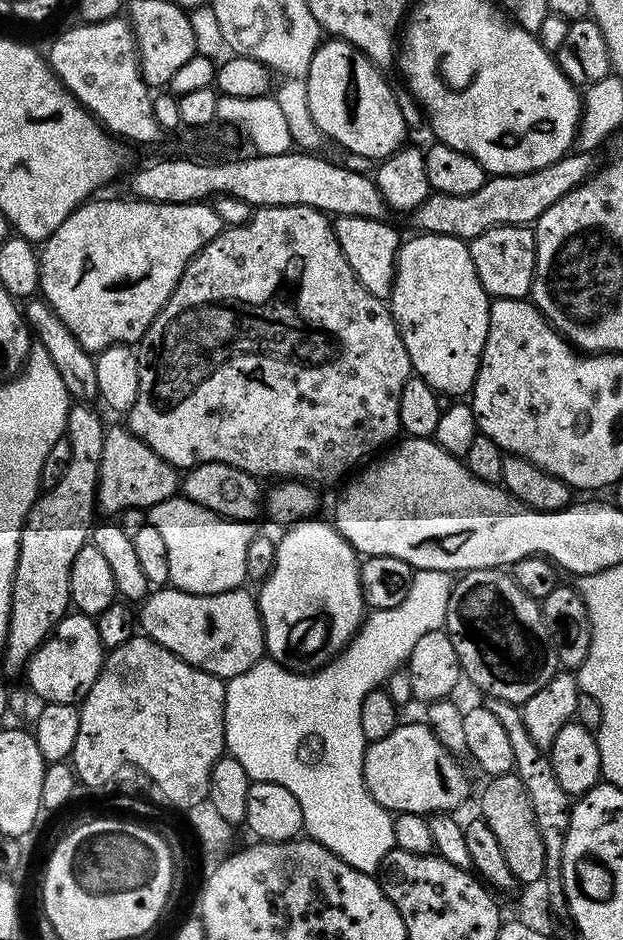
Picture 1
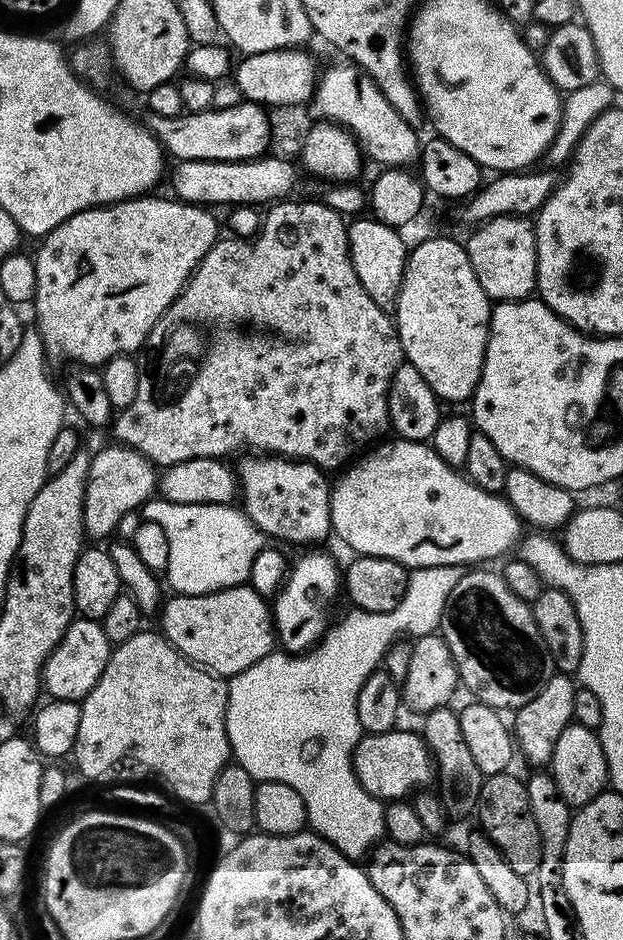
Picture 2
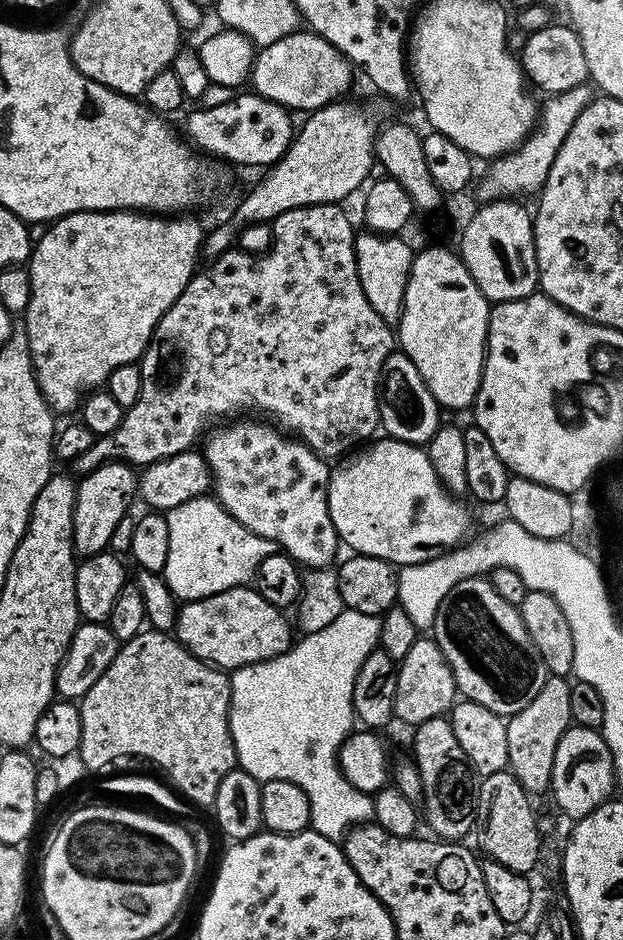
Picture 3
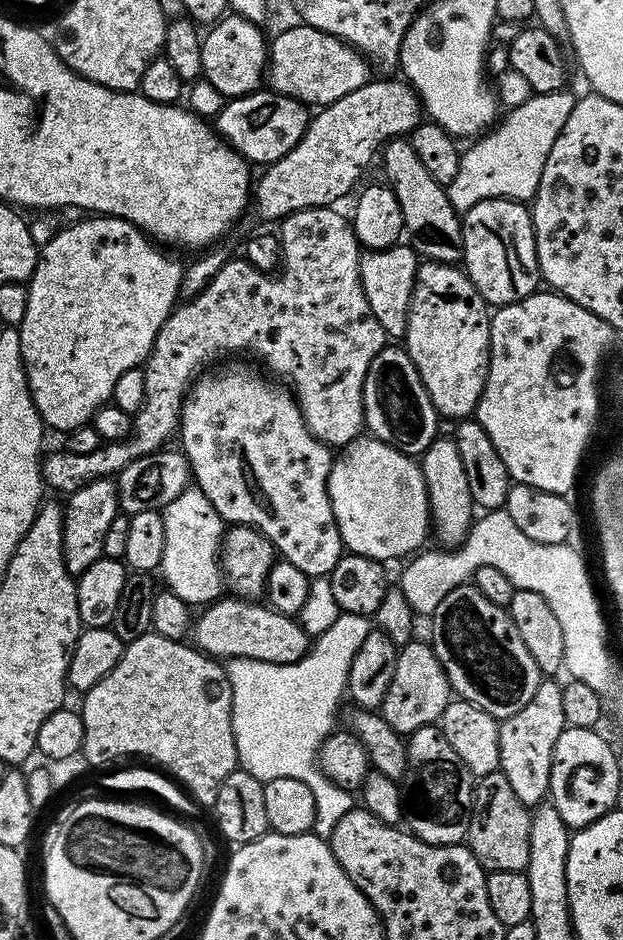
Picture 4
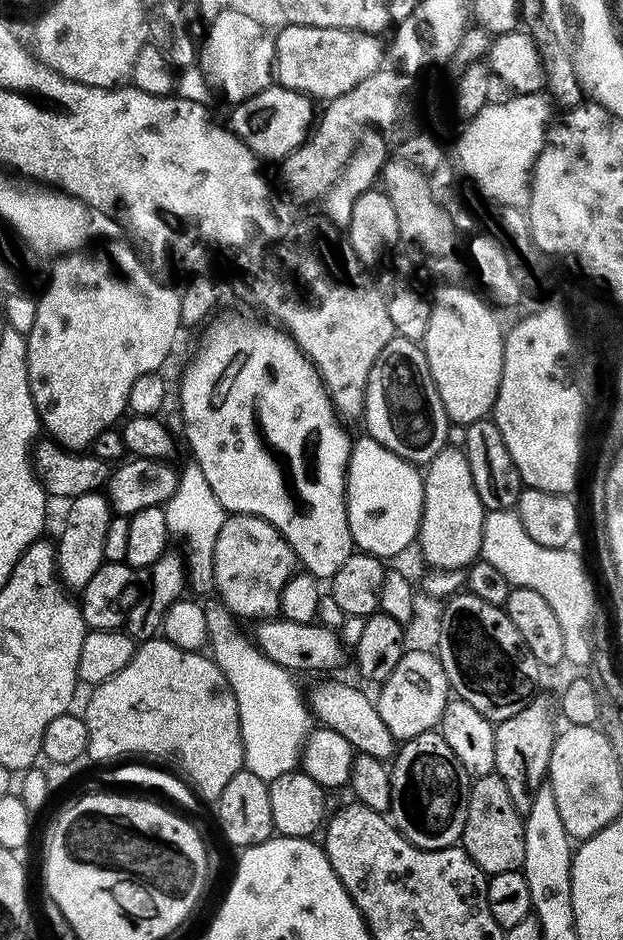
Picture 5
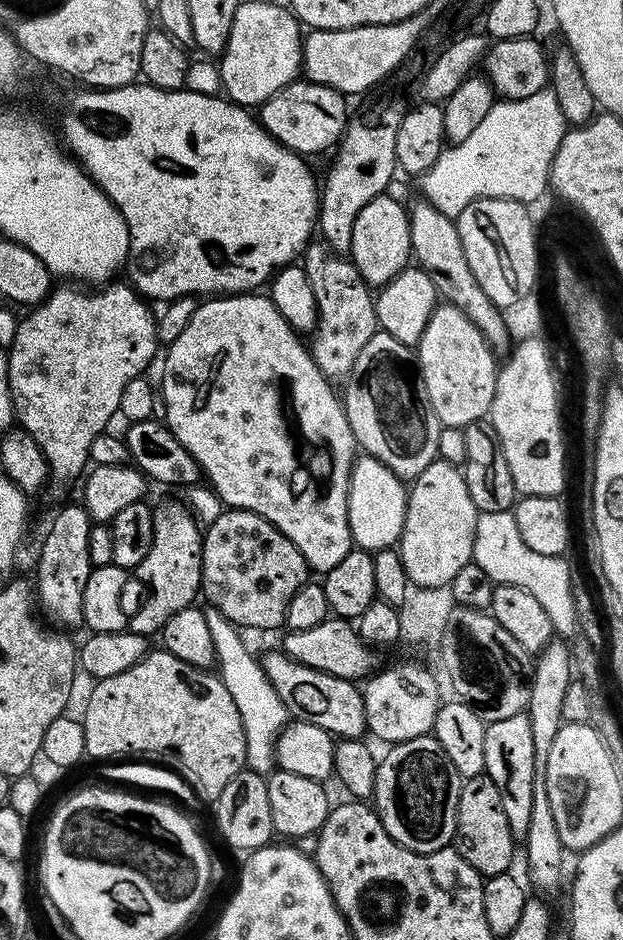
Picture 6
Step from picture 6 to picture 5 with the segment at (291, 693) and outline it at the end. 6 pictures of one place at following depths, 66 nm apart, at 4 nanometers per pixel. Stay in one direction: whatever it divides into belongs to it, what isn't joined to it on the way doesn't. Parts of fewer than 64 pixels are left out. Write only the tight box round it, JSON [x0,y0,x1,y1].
[308,682,398,761]

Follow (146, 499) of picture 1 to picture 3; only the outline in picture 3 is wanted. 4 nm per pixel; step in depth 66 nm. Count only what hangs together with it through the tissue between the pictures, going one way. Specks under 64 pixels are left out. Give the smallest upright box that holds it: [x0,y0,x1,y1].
[72,464,138,557]

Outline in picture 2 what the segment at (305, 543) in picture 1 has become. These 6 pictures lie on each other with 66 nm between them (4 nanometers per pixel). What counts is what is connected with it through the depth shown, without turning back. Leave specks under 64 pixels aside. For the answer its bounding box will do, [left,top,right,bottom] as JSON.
[274,550,342,654]

